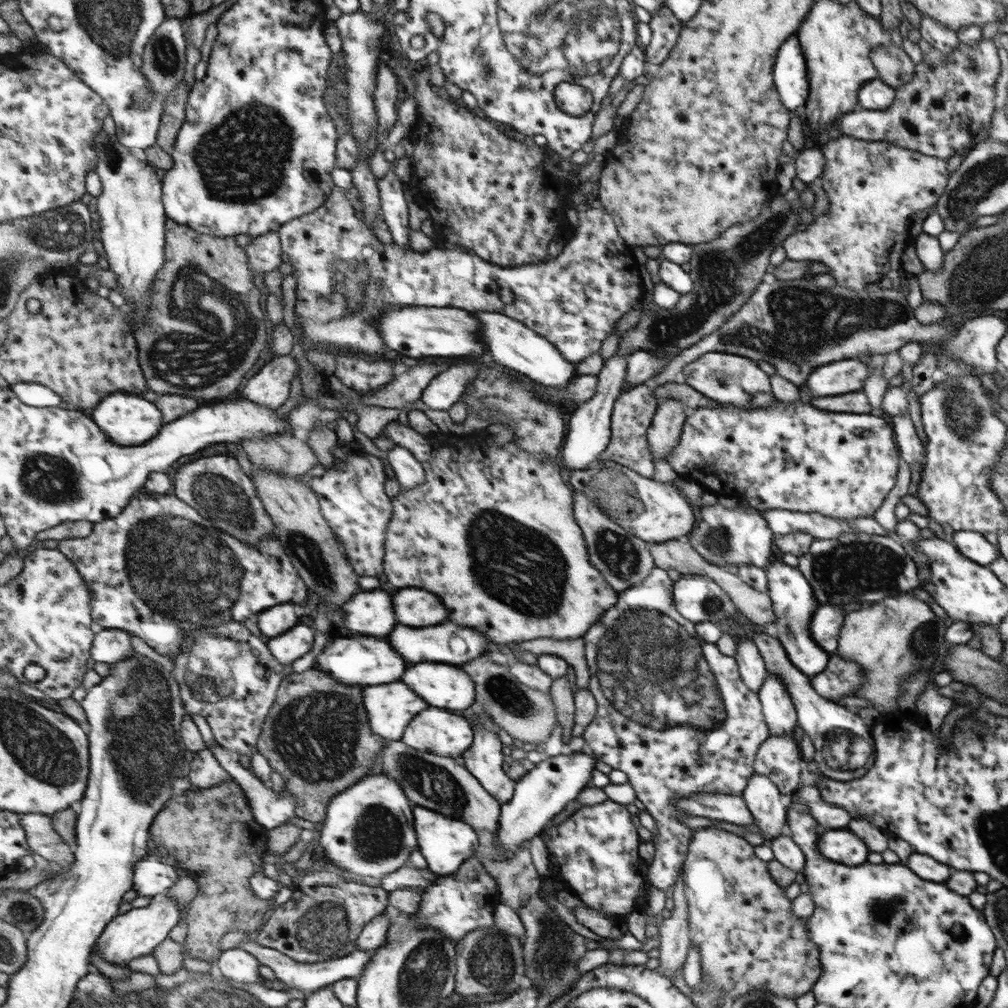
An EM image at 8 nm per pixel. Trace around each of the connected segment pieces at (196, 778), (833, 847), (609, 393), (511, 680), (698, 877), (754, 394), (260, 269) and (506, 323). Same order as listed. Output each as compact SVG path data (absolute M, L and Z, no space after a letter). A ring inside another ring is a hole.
M212 749L202 750L191 762L191 772L188 775L188 781L192 784L190 790L202 792L233 779Z
M832 830L820 834L818 848L822 856L829 857L830 860L846 865L860 865L868 860L870 850L866 848L864 840L860 840L855 835L852 836L848 830Z
M617 352L615 356L604 361L602 370L600 370L598 374L598 389L596 389L596 393L594 393L594 396L592 396L591 399L588 399L588 401L578 404L577 410L574 410L574 413L571 415L569 436L566 439L565 447L562 448L562 457L559 460L567 483L567 476L572 474L572 471L594 467L600 453L602 453L602 451L608 446L611 437L611 414L613 411L613 404L616 402L616 398L621 394L621 386L624 383L626 376L628 376L628 368L628 357L619 356Z
M487 654L478 656L478 660L470 660L462 666L470 676L474 676L476 684L476 702L482 706L483 711L498 724L505 736L520 739L523 743L543 745L557 723L557 712L552 703L550 692L534 690L521 685L520 681L510 672L507 665L500 665L488 659Z
M715 827L693 832L681 873L690 904L691 938L700 950L702 976L706 976L714 988L724 990L729 999L762 990L797 999L813 990L824 971L821 949L811 937L807 917L798 918L793 914L793 901L784 895L784 888L778 885L772 874L768 874L768 869L769 863L754 854L754 848L745 838Z
M710 352L700 356L682 369L686 384L715 404L731 404L737 407L754 408L772 405L776 401L771 376L760 369L757 361L733 353Z
M279 232L254 238L246 250L250 254L250 264L256 276L264 277L268 273L278 271L284 264L285 251Z
M474 311L473 314L482 322L482 328L485 329L484 344L488 346L494 362L500 366L525 374L533 381L556 391L566 391L566 387L577 378L576 364L562 357L561 352L550 341L546 341L521 321L499 312Z

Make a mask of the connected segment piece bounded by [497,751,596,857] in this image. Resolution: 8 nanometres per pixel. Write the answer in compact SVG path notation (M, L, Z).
M590 752L560 754L545 757L534 769L516 781L514 798L508 803L501 803L500 831L498 840L502 842L504 856L512 857L521 850L523 843L542 835L545 826L557 814L562 812L572 800L575 800L584 787L591 784L595 763Z

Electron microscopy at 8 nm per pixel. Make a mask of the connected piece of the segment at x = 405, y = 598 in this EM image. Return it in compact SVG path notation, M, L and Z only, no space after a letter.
M414 587L396 590L394 604L398 604L398 620L414 628L446 622L446 610L449 610L437 593Z

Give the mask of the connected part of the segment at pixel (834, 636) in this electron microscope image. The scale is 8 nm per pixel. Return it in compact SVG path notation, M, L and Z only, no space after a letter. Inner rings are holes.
M826 604L817 608L817 614L813 616L811 631L817 644L826 652L835 654L840 647L841 628L846 620L846 613L842 605Z

